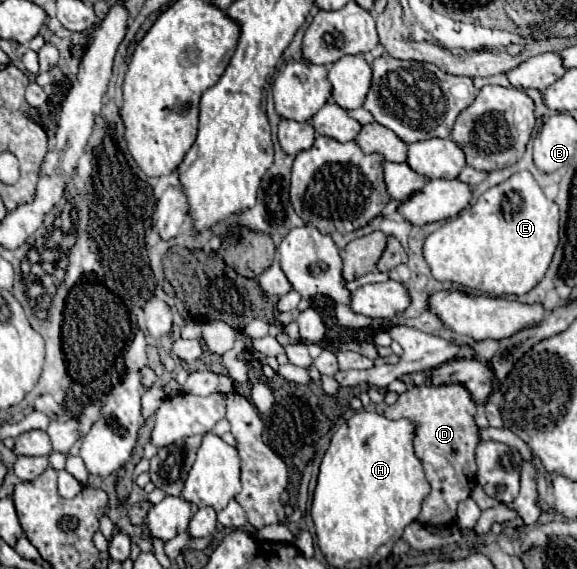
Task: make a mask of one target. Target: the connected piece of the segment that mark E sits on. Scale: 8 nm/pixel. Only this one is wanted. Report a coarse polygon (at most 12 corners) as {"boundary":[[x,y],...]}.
{"boundary":[[532,173],[424,241],[438,281],[520,297],[558,247]]}

